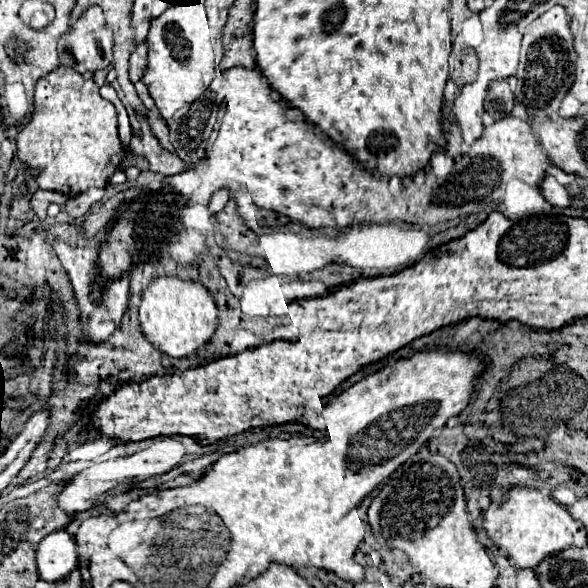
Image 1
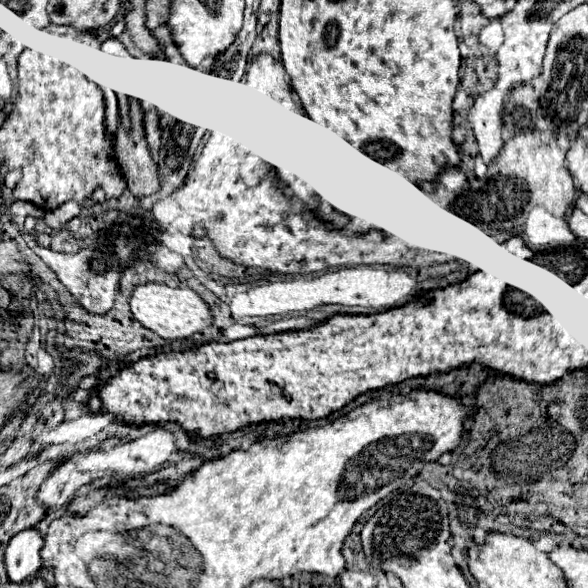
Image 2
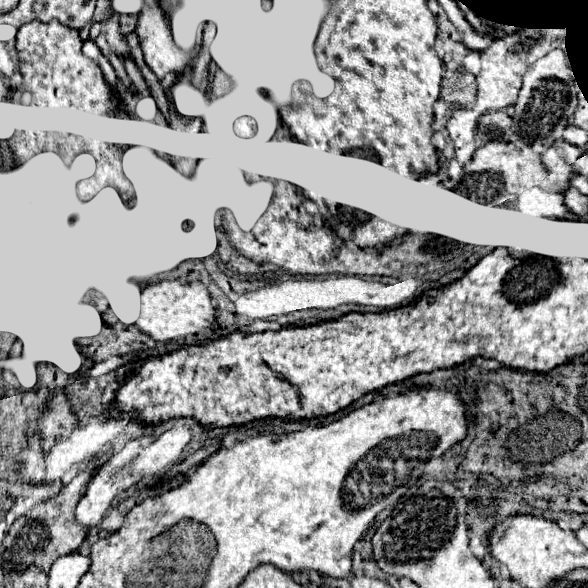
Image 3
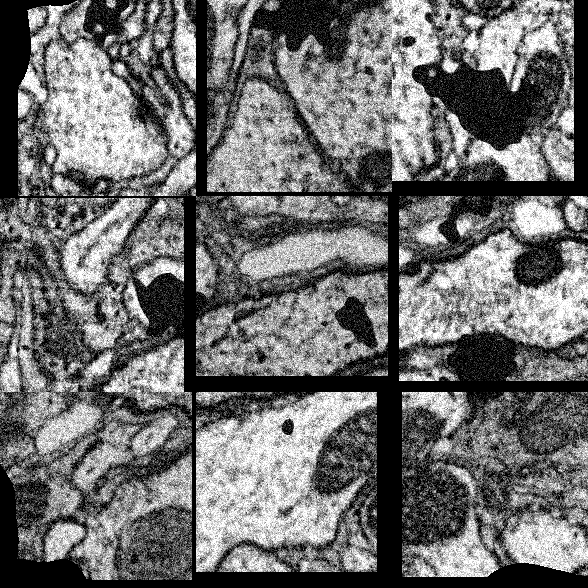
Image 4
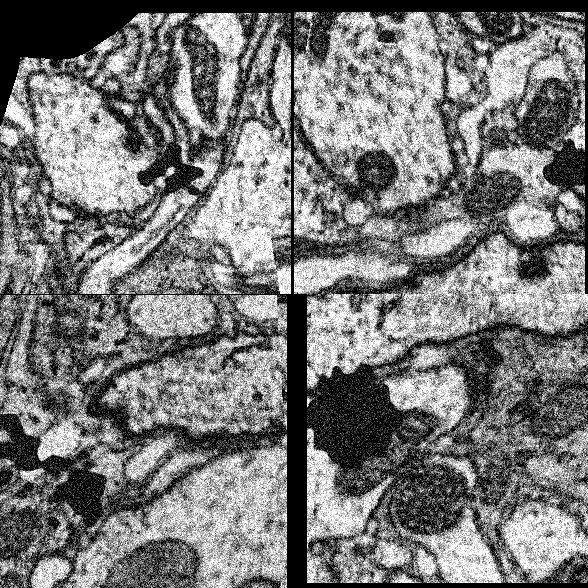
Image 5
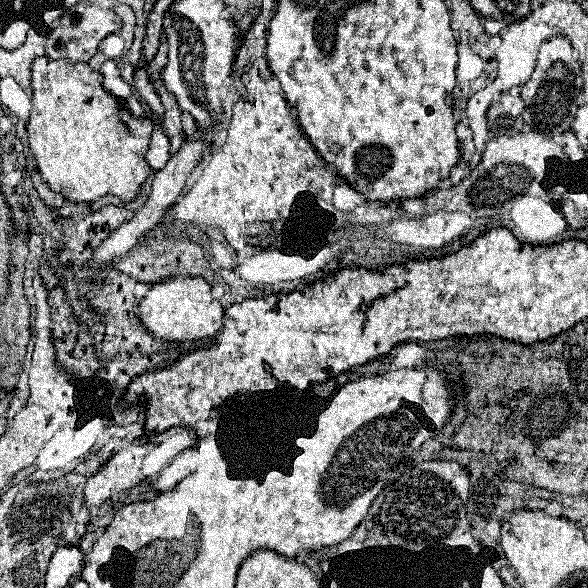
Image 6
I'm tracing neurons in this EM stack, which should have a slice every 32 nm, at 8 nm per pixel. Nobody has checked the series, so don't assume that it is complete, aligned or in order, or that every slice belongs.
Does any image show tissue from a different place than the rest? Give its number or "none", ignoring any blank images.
none

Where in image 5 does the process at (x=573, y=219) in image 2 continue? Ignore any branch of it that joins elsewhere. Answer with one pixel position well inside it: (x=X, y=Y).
(x=570, y=223)

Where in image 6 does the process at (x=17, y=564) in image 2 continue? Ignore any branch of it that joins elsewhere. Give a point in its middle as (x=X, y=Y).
(x=66, y=562)

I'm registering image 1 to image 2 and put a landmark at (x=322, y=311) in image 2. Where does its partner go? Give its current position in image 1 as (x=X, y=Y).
(x=330, y=276)

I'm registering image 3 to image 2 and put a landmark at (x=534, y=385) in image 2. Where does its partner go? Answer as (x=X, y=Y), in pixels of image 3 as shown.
(x=536, y=375)

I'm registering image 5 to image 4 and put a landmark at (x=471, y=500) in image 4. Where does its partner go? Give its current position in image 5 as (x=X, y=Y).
(x=469, y=489)

